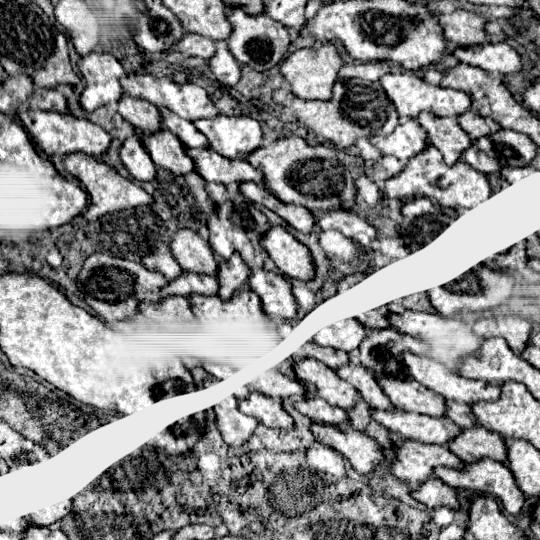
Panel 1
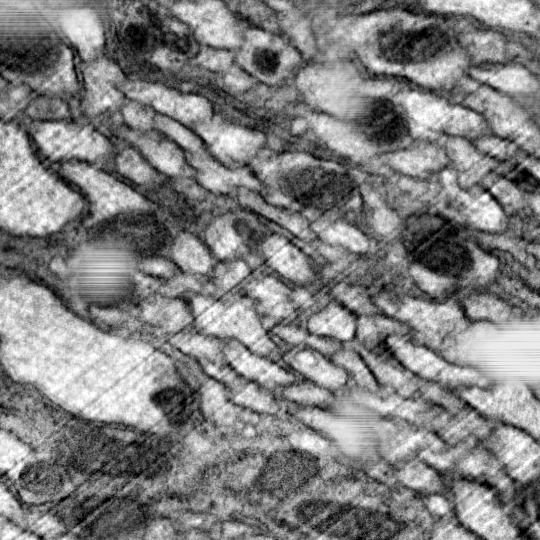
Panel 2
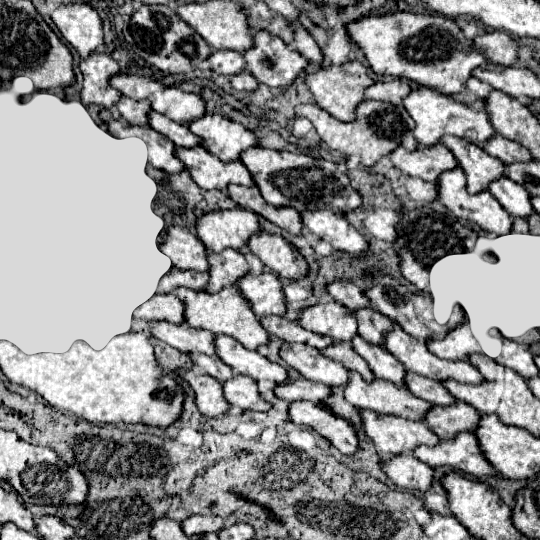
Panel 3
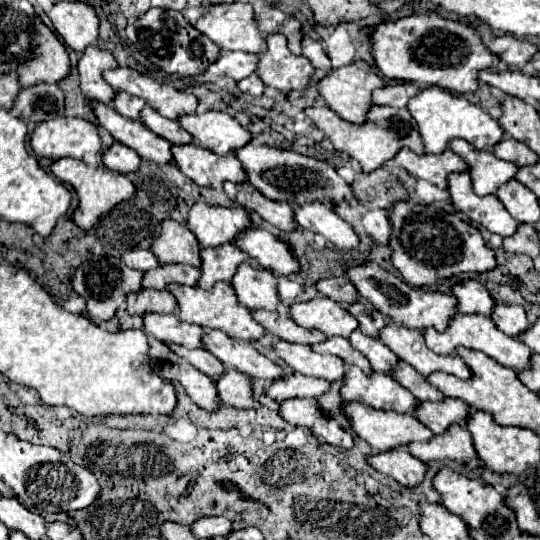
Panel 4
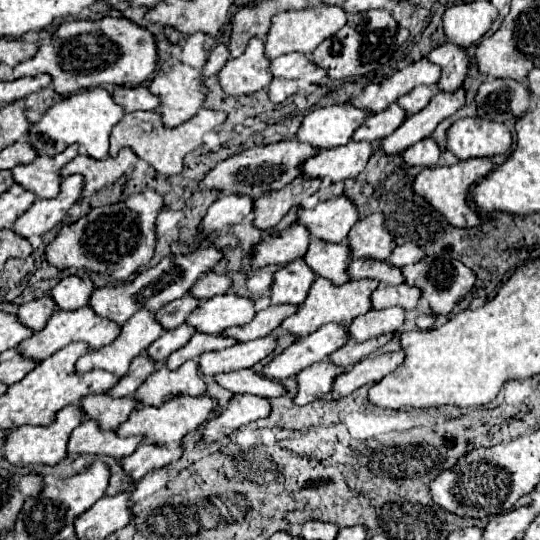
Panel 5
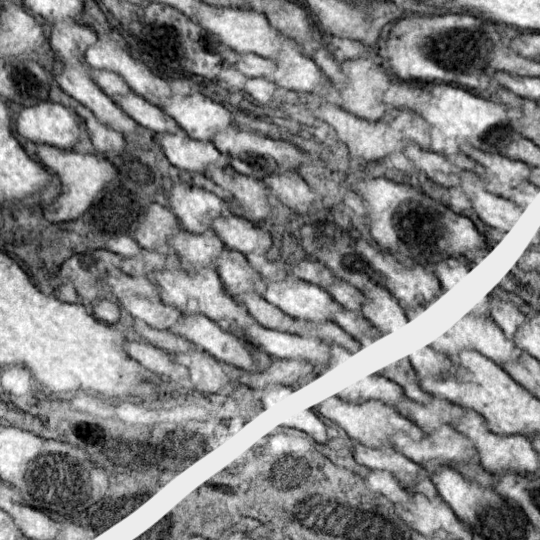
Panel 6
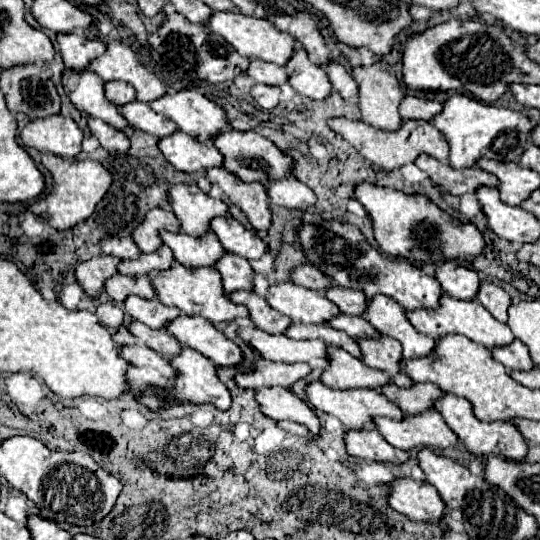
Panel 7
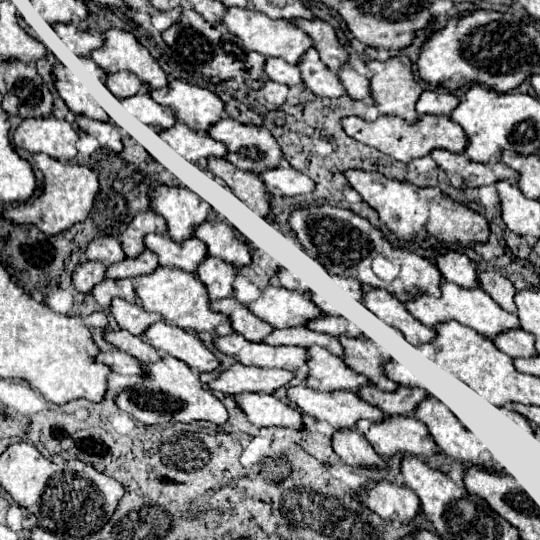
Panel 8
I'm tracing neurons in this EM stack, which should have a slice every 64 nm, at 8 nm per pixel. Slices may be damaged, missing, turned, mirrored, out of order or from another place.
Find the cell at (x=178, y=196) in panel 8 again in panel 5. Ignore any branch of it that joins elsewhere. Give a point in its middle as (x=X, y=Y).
(x=330, y=221)

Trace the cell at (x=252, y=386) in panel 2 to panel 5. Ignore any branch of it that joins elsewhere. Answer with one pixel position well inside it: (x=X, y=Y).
(x=313, y=384)

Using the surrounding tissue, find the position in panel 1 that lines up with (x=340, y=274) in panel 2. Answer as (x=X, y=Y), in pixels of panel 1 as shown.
(x=334, y=262)

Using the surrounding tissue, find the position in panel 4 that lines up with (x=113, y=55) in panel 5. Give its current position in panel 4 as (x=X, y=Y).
(x=426, y=55)

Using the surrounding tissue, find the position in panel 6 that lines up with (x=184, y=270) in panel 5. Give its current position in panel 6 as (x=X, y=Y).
(x=346, y=259)

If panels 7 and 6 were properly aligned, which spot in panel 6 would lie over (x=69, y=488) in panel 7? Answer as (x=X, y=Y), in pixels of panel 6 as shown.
(x=62, y=480)

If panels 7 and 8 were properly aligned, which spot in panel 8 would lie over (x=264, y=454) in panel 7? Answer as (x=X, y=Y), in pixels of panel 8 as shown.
(x=259, y=459)

